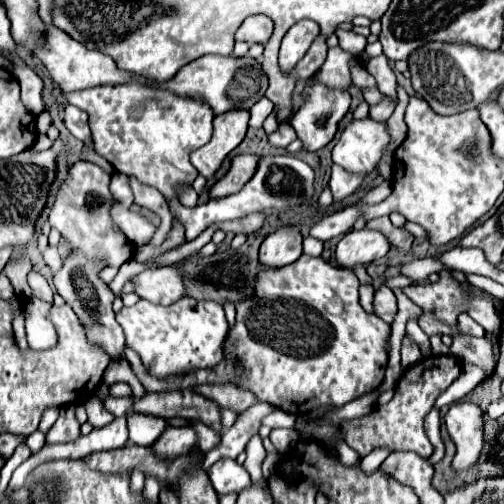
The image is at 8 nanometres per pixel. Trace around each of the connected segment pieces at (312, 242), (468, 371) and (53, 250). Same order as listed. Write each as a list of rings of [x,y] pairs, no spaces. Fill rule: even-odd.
[[[306,237],[304,239],[304,253],[306,255],[322,255],[322,249],[324,249],[324,243],[320,239],[314,239],[314,237]]]
[[[464,365],[460,377],[438,397],[436,407],[444,407],[444,405],[452,405],[456,401],[462,401],[478,383],[484,381],[484,371],[476,365]]]
[[[48,245],[44,252],[43,259],[46,264],[50,266],[53,275],[60,269],[63,263],[63,259],[59,255],[57,247],[51,245]]]

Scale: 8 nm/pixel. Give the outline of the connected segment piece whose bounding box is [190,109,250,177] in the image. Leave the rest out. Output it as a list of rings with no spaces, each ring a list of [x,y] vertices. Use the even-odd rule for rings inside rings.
[[[234,109],[232,113],[216,115],[212,139],[190,155],[192,165],[204,177],[212,177],[226,159],[226,155],[242,143],[248,129],[248,119],[250,111],[244,109]]]

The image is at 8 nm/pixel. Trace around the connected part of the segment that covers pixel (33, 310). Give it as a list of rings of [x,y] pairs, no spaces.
[[[30,299],[28,301],[28,321],[26,321],[26,335],[28,335],[28,345],[32,349],[50,349],[56,345],[56,329],[48,321],[48,311],[50,303],[44,303],[40,299]]]

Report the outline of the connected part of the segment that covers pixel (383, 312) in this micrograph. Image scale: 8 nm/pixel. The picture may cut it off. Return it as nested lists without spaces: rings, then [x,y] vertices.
[[[382,285],[376,291],[372,305],[374,305],[374,315],[378,315],[380,319],[384,319],[386,323],[391,325],[394,313],[396,313],[396,297],[386,285]]]

